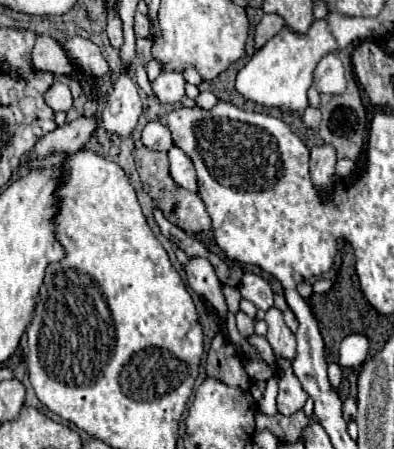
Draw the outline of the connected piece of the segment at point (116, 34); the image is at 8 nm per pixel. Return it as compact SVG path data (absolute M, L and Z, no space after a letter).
M114 16L114 18L108 20L106 32L108 32L110 44L112 44L114 48L120 48L120 46L122 46L122 20L120 20L120 16Z

